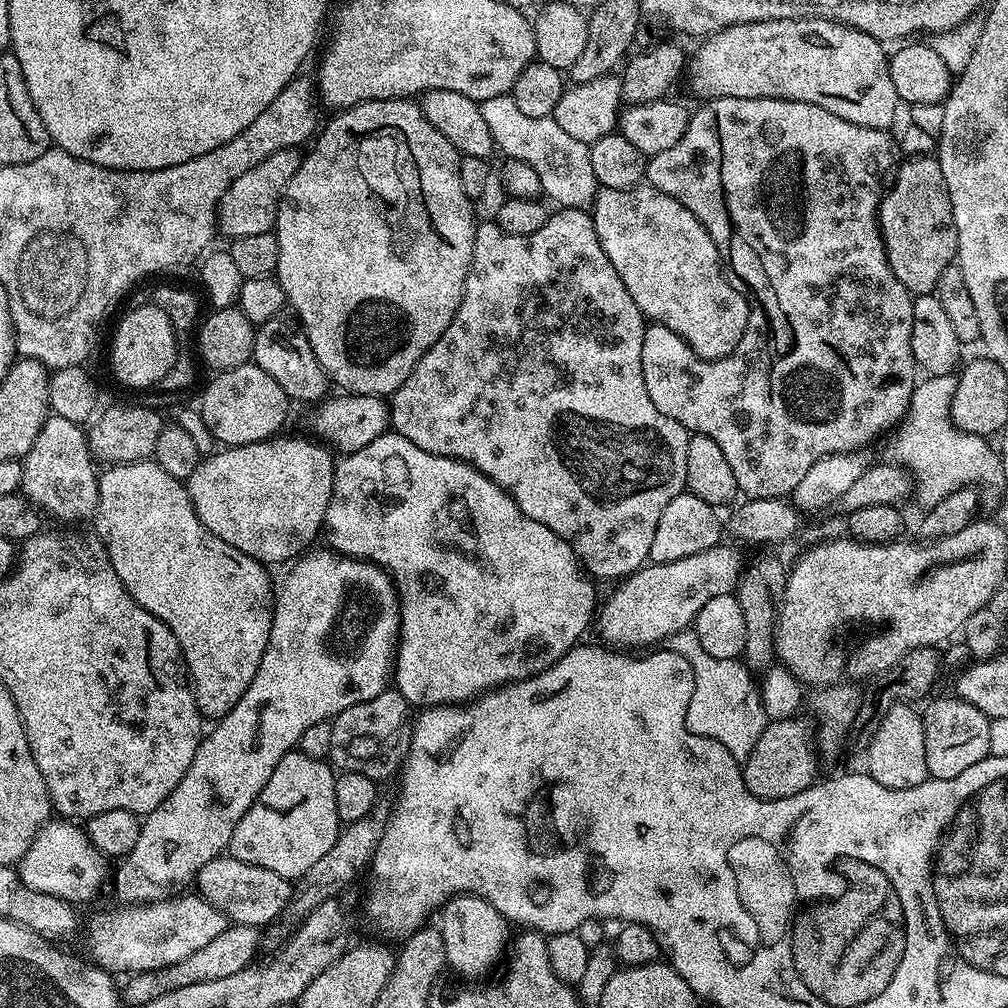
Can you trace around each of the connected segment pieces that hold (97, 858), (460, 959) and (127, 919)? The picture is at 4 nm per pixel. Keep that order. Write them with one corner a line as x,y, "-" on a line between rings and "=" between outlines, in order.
50,822
41,829
30,851
18,865
20,880
42,894
54,894
69,902
88,900
104,880
105,857
94,850
87,831
72,822
=
471,894
450,896
444,901
439,912
438,927
442,934
442,942
446,942
449,969
453,968
464,976
478,976
488,971
499,958
501,961
510,940
510,924
502,914
498,914
498,910
494,910
494,906
490,906
490,902
=
181,894
171,900
150,902
143,908
124,910
121,916
108,916
92,932
92,956
99,967
118,974
125,969
130,974
156,974
159,968
170,970
175,964
181,964
190,954
198,954
202,946
214,942
218,934
222,934
230,926
230,921
224,912
215,908
210,902
206,902
199,894

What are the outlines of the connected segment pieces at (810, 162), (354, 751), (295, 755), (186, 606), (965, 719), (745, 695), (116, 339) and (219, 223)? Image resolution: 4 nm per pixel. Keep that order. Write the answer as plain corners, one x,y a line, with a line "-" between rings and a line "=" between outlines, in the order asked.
718,96
704,102
697,112
689,115
686,134
682,134
670,150
662,150
647,161
647,183
682,202
682,206
686,206
686,210
690,210
690,214
694,214
696,221
710,234
728,279
748,297
748,325
746,334
742,334
730,355
704,360
683,338
674,334
674,330
657,322
649,323
642,338
642,378
646,378
646,394
650,394
654,406
658,406
666,418
674,418
674,422
682,425
689,434
711,438
720,447
726,462
730,462
730,470
734,470
737,489
745,497
761,500
784,498
795,493
798,482
806,478
806,470
810,470
814,462
835,452
863,449
863,444
870,443
875,436
899,419
901,421
910,410
918,383
916,359
910,346
914,296
906,286
902,286
902,282
898,282
894,270
890,270
878,223
882,187
876,175
893,171
892,148
894,152
891,131
846,122
846,118
838,118
838,114
830,114
830,110
822,110
822,106
814,106
810,102
=
386,690
370,702
358,702
350,710
342,710
332,721
330,754
327,759
340,772
366,774
366,778
383,782
403,769
412,741
414,708
402,693
=
299,750
288,752
274,766
270,782
262,786
262,794
242,814
242,822
234,830
228,843
228,852
238,862
274,870
282,878
299,881
325,856
340,837
341,823
338,806
334,806
334,782
337,773
327,759
310,758
=
155,459
113,464
105,469
99,473
95,535
106,546
114,574
122,578
122,586
126,586
134,602
170,626
174,638
178,638
201,717
225,716
242,694
246,694
246,686
254,682
258,662
262,662
262,654
266,654
270,642
274,584
272,588
269,569
250,558
250,554
242,554
242,550
230,546
230,542
222,542
218,534
206,530
188,497
187,487
178,478
166,474
=
949,694
931,700
922,708
928,775
934,780
958,778
962,770
970,770
974,762
982,762
990,755
990,720
981,710
957,699
955,695
=
685,630
672,637
671,651
682,654
694,670
694,693
686,710
686,728
696,737
712,738
730,750
738,762
746,760
769,718
765,714
759,689
749,670
738,658
713,658
702,649
698,634
=
151,302
140,304
137,308
132,308
120,320
120,325
116,328
116,333
112,336
112,372
128,388
153,388
159,385
162,378
166,378
166,370
174,366
178,355
176,346
176,335
170,326
170,318
158,305
=
300,148
278,150
278,154
270,154
270,158
265,158
263,162
258,162
258,166
246,170
242,178
230,182
230,190
222,194
220,204
216,208
216,227
219,235
237,240
250,234
266,234
273,231
280,195
286,190
286,182
294,178
301,159

